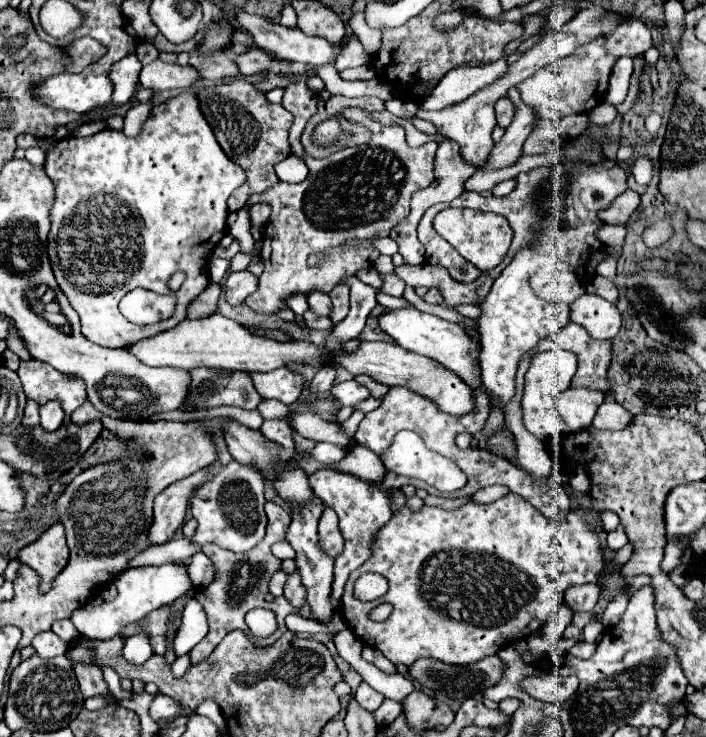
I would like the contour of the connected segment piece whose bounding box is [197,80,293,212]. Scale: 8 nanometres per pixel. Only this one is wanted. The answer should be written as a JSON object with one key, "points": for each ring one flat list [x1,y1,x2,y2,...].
{"points":[[245,80,209,84,199,88,197,96,201,102,201,112,207,118,219,146,247,174,245,184,237,188,227,200,229,210,237,212,245,206,251,194,261,194,279,182,273,166,291,154,287,132,293,124,293,114,287,112,281,104,269,104,265,100,265,94,255,90]]}

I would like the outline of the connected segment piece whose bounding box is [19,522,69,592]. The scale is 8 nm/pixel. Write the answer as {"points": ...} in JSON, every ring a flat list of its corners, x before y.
{"points":[[61,522,53,524,35,542,23,546,19,550,19,560,29,568,33,568,35,572,39,572,41,592,47,592,47,588,51,586,51,580,69,560,63,524]]}

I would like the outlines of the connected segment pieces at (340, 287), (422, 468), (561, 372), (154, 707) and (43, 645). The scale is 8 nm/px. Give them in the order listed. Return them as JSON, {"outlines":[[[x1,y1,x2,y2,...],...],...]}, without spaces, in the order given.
{"outlines":[[[337,284,337,286,329,292,329,296,331,296,331,300,333,300,333,310,331,310,329,318,331,318,333,324,337,324,337,322,341,322,341,320,347,316,347,312,349,312,349,286,347,286,347,284]],[[403,430,395,436,391,448,381,456,381,460,387,470,393,470,395,474,401,474,401,476,423,480,429,486,435,486,439,492,453,492,453,490,459,490,465,486,463,472,459,468,455,468,455,464,451,460,447,460,445,456,441,458,437,452,431,452,429,448,425,448,423,440,415,432,409,432,409,430]],[[554,349,533,356,531,368,525,374,525,392,521,408,523,408,525,428,539,440,549,440,551,436,561,436,569,432,567,426,559,420,559,416,555,416,555,396,571,386,575,372,577,372,577,356,570,351]],[[157,694,155,700,151,702,149,714,153,720,165,720,165,718,175,718,183,712,183,706,177,704,173,698,165,696,165,694]],[[51,630,37,634,33,638,31,646,35,648,35,654,41,656,41,658,55,658,55,656,65,654,65,650,67,650,67,644]]]}

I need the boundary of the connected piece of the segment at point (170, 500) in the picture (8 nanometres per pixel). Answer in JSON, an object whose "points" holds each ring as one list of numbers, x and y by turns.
{"points":[[213,464,175,482,175,484,171,484,171,486,167,486,155,498,153,526,151,526,151,542,153,544,165,544,171,540,175,530,185,522,189,498,209,478,211,470,213,470]]}

